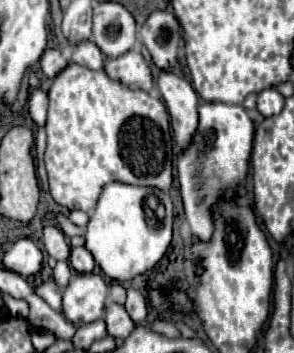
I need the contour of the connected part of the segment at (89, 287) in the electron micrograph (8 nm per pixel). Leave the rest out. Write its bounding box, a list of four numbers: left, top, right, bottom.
[62,273,108,325]

